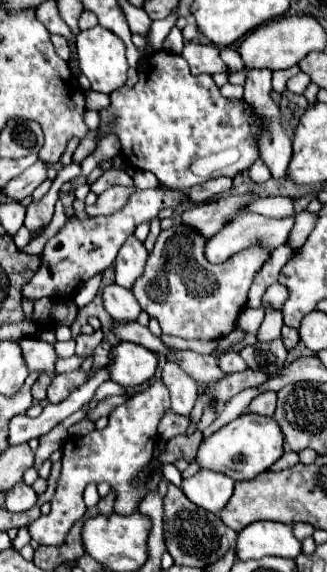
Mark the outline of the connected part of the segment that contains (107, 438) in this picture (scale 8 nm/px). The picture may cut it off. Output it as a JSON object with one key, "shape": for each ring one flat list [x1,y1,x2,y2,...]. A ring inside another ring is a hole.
{"shape":[[154,381,154,383,146,385,144,391,136,391,126,403,118,405,110,413,110,421,108,421,108,425,102,431,92,431,90,435,84,435,84,437,66,439,64,445,62,445,62,475,58,479,56,495,50,502,52,504,51,511,48,515,41,515,34,523,28,525,28,531,30,531,32,539,42,543,42,545,60,545,60,543,64,543,64,537,66,537,68,529,74,525,74,521,82,519,82,515,86,511,86,505,82,501,82,491,84,491,84,487,88,483,108,481,112,491,116,493,116,501,114,501,114,507,118,509,116,513,118,515,130,515,138,507,138,503,148,495,148,483,146,481,138,483,138,479,140,479,140,473,150,465,150,457,152,457,154,445,158,441,158,423,160,423,160,419,162,419,162,415,166,411,170,411,168,387,164,387,162,381]]}

